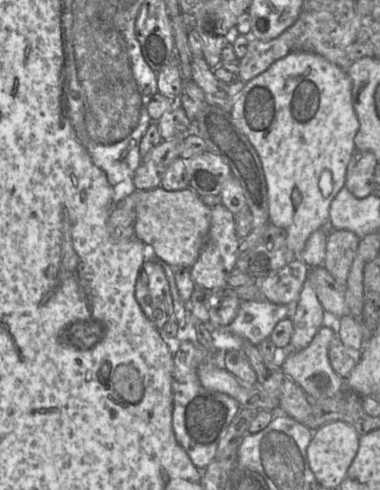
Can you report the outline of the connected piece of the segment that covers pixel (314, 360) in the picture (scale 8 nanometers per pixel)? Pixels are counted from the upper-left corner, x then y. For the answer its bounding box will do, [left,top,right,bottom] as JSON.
[281,322,345,402]

